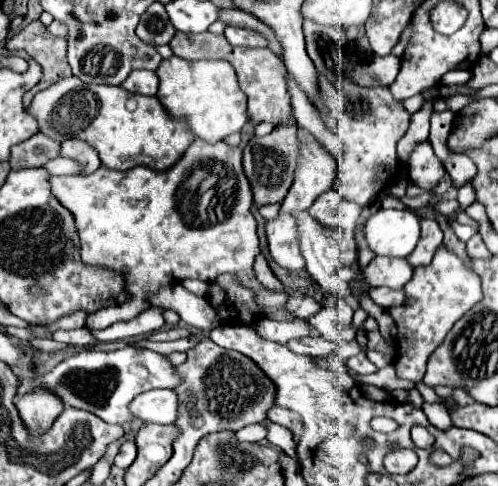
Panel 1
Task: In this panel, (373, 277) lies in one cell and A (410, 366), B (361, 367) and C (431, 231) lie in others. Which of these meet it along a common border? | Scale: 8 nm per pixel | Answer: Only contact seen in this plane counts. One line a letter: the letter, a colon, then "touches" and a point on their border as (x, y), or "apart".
A: touches (410, 278)
B: apart
C: touches (409, 263)

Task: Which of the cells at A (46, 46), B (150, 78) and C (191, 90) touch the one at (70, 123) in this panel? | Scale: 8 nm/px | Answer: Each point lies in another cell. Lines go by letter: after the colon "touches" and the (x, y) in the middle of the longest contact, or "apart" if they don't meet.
A: touches (48, 88)
B: touches (137, 93)
C: touches (175, 115)

